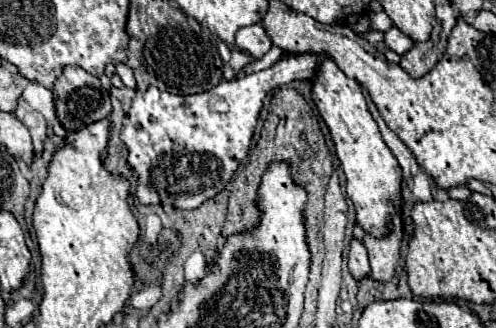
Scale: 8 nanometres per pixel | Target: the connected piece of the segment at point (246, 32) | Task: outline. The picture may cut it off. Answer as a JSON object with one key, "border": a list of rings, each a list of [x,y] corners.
{"border":[[[259,23],[243,27],[237,33],[235,43],[231,45],[231,51],[245,51],[253,59],[261,59],[269,49],[271,49],[271,39],[267,37],[265,29]]]}

